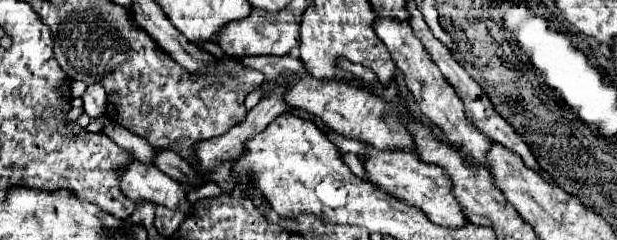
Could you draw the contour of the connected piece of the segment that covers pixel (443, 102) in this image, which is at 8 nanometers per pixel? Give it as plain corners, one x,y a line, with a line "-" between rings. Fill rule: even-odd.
375,16
373,20
373,30
379,36
379,40
389,48
389,54
395,62
395,66
403,72
407,88
411,90
411,94
415,96
415,100
421,106
421,112
433,122
437,124
443,132
445,132
445,140
459,146
463,154
469,154
473,158
473,162
477,164
485,164
485,154
491,148
491,138
487,138
485,134
481,134
463,114
463,102
457,96
457,92
453,90
453,86
447,82
447,78
441,74
441,70
435,66
435,62
431,60
431,56
427,54
425,46
421,44
421,40
413,34
409,22
397,22
395,18
387,18
387,16

